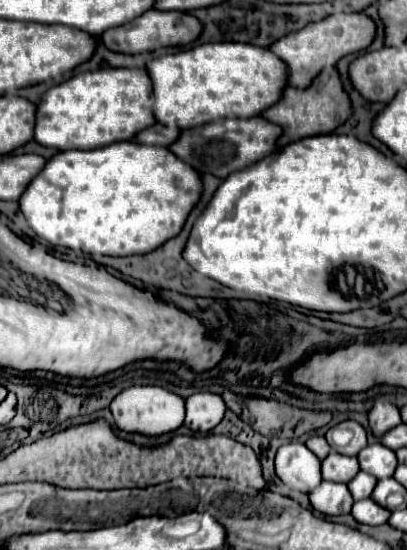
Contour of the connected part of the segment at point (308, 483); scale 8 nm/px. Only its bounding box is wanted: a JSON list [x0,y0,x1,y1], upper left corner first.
[276,442,320,494]

